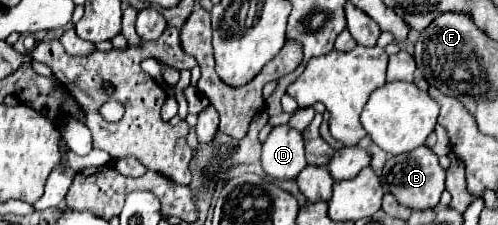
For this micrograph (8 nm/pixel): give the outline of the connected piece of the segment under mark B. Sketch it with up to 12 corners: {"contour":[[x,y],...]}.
{"contour":[[428,146],[390,156],[382,184],[410,208],[432,208],[444,168]]}

